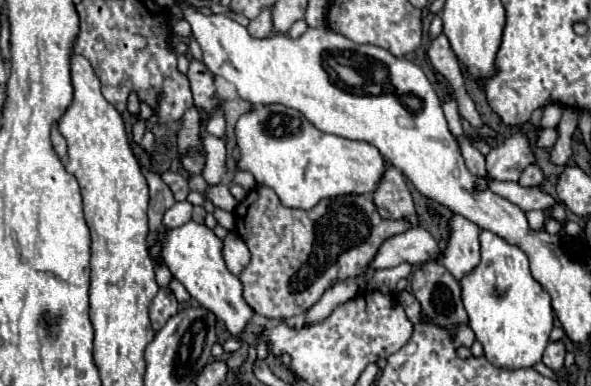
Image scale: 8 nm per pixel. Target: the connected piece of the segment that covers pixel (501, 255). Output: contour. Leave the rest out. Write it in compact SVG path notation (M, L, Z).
M490 231L480 233L480 245L480 265L460 281L462 301L470 317L470 327L484 347L484 357L494 367L532 367L542 361L542 353L554 327L550 295L532 277L528 255L522 249L506 243Z

